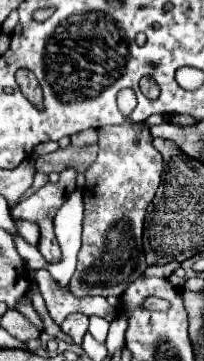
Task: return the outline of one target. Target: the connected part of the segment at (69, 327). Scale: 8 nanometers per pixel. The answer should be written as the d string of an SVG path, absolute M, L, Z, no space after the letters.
M81 313L69 315L67 319L63 321L63 325L61 325L61 329L63 329L67 335L71 335L71 337L73 337L73 343L77 343L77 345L81 345L81 339L83 339L87 327L89 327L89 317L87 317L87 315L81 315Z

